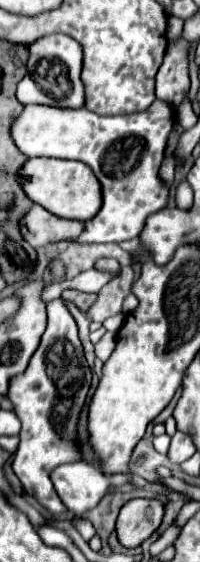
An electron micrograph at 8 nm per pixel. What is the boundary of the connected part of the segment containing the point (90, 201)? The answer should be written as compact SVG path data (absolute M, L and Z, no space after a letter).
M34 157L28 159L18 169L20 185L24 185L24 193L50 213L64 217L64 219L80 219L88 221L98 213L100 207L100 183L96 175L88 169L88 165L80 161L66 161L66 159L48 159L48 157Z

